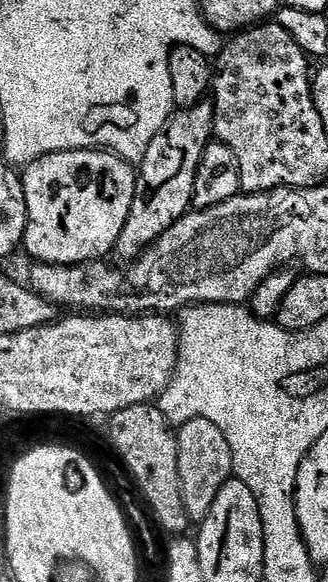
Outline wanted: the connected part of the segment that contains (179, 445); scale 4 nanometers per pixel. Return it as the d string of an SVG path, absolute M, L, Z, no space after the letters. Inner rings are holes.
M191 417L179 426L176 433L176 450L178 451L178 471L180 472L184 513L192 516L193 522L199 523L210 511L216 492L225 481L229 480L232 473L230 447L222 431L218 431L218 427L210 423L210 419Z

